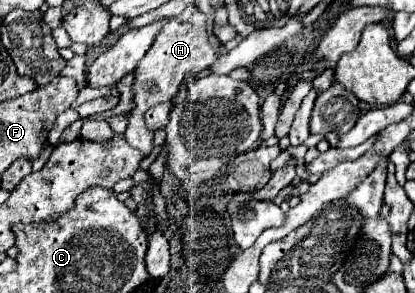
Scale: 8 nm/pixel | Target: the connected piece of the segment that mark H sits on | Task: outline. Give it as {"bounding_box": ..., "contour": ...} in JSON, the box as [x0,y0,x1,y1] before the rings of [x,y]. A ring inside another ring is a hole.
{"bounding_box":[125,16,219,156],"contour":[[[181,16],[171,18],[161,28],[161,32],[157,34],[153,46],[147,50],[145,58],[139,62],[139,66],[135,70],[135,86],[133,86],[135,108],[129,112],[129,124],[127,124],[127,130],[125,130],[125,140],[129,142],[129,146],[141,150],[147,156],[153,154],[153,138],[155,138],[155,134],[153,134],[153,130],[149,130],[145,126],[145,116],[143,116],[145,110],[149,110],[151,106],[161,104],[161,102],[171,102],[177,96],[185,74],[187,72],[191,72],[191,74],[203,72],[207,66],[211,66],[211,62],[219,54],[209,44],[205,26],[201,26],[199,30],[193,30],[189,26],[193,26],[193,24],[183,22]]]}

